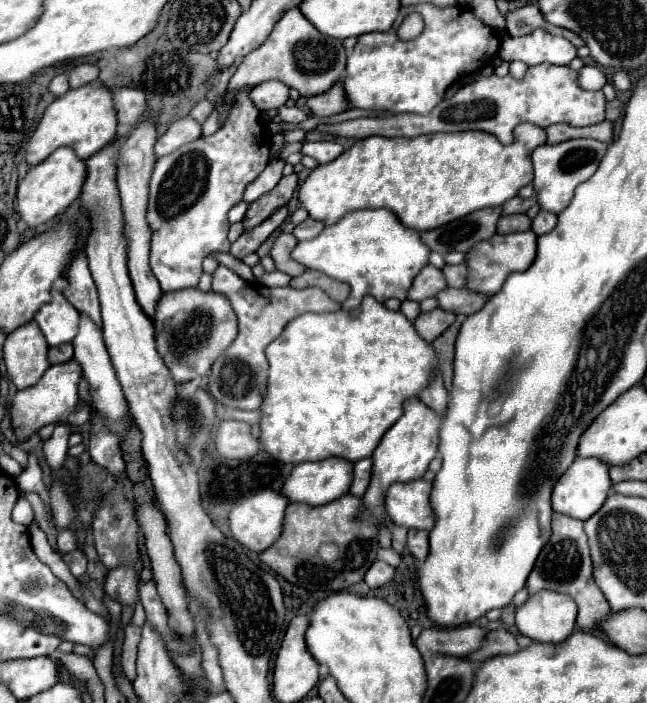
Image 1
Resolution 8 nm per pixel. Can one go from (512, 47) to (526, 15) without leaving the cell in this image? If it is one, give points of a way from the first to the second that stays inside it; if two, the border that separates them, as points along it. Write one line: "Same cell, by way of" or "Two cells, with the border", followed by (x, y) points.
Two cells, with the border (508, 37), (526, 36), (536, 29), (541, 29), (546, 30), (552, 35), (566, 38), (577, 49)

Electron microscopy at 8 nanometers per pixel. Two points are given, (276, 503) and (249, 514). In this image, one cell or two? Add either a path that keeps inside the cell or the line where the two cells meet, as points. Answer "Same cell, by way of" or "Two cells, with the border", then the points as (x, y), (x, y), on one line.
Same cell, by way of (247, 503)

